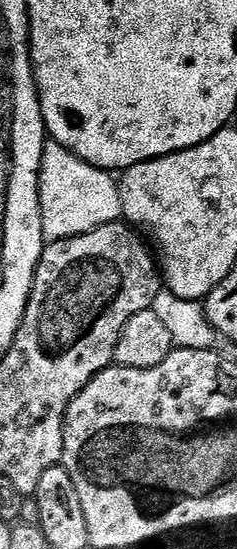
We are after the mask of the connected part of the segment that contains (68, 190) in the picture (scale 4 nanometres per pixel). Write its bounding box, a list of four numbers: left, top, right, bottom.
[41,140,124,242]

